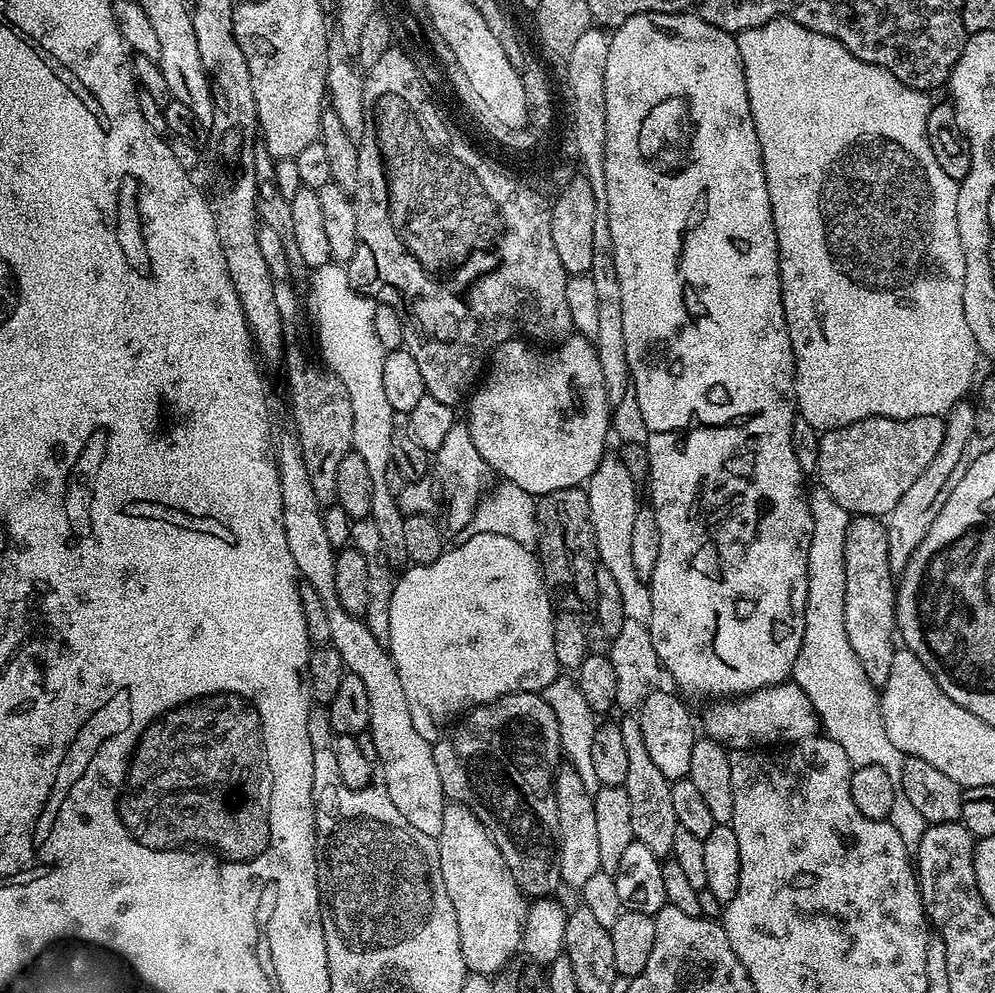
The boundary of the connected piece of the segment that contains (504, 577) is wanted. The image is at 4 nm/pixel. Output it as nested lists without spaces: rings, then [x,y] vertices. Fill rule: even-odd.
[[[498,533],[475,534],[468,542],[443,551],[441,556],[429,565],[412,564],[399,573],[394,594],[390,598],[390,634],[386,647],[392,653],[398,678],[402,678],[402,690],[406,693],[406,702],[410,706],[410,722],[414,722],[414,730],[418,730],[418,734],[422,734],[422,738],[429,742],[439,740],[453,721],[471,712],[473,708],[515,692],[543,693],[544,688],[550,686],[562,672],[554,654],[554,604],[546,595],[544,577],[540,575],[537,557],[527,547],[514,542],[514,538],[506,538]]]

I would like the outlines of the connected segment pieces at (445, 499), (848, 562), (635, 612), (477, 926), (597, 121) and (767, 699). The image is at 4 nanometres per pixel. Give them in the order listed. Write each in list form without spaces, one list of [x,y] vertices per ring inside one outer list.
[[[457,422],[454,426],[450,426],[442,446],[438,446],[438,450],[434,453],[434,474],[435,470],[437,476],[435,479],[442,493],[442,516],[444,512],[442,528],[445,533],[455,534],[474,518],[475,510],[486,496],[486,489],[489,487],[489,466],[482,458],[482,454],[478,454],[474,438],[470,438],[467,423]]]
[[[875,516],[851,517],[849,524],[846,526],[844,565],[846,566],[846,594],[844,595],[846,638],[850,638],[850,646],[854,649],[854,654],[858,654],[858,662],[862,662],[862,670],[866,670],[866,678],[872,683],[873,687],[879,690],[884,687],[886,678],[890,678],[890,666],[894,662],[894,654],[898,651],[898,633],[896,630],[897,587],[894,585],[894,573],[889,568],[883,519]]]
[[[613,450],[605,451],[597,470],[586,482],[590,498],[590,522],[594,526],[594,542],[598,542],[600,563],[614,577],[618,591],[622,593],[624,619],[647,624],[652,617],[652,590],[647,579],[639,576],[630,558],[630,534],[638,509],[637,481],[624,464],[621,455]]]
[[[455,802],[445,803],[444,809],[442,810],[442,830],[440,831],[440,835],[436,837],[436,845],[438,846],[438,858],[440,859],[440,869],[442,870],[442,882],[446,882],[446,894],[450,894],[450,903],[454,906],[454,914],[458,914],[458,938],[462,942],[462,958],[464,959],[464,964],[468,967],[469,973],[477,972],[483,976],[493,977],[496,973],[513,963],[517,959],[516,952],[518,956],[518,953],[521,951],[524,943],[526,897],[520,891],[514,874],[510,874],[510,866],[506,866],[506,858],[502,858],[502,850],[498,850],[494,838],[490,838],[486,826],[482,826],[482,822],[478,822],[478,818],[472,813],[471,808]]]
[[[593,26],[578,37],[574,50],[566,58],[568,64],[568,116],[572,119],[571,143],[584,152],[583,176],[594,190],[594,255],[587,275],[594,282],[598,294],[598,334],[594,341],[598,363],[602,365],[602,378],[606,378],[608,403],[619,406],[630,392],[630,377],[626,362],[626,337],[622,330],[622,298],[618,294],[618,270],[614,266],[614,246],[610,238],[610,222],[606,210],[606,54],[609,33],[603,27]]]
[[[794,682],[775,684],[746,692],[739,698],[720,698],[704,712],[702,732],[709,740],[717,740],[729,750],[737,748],[755,749],[757,746],[791,746],[821,731],[810,698]]]

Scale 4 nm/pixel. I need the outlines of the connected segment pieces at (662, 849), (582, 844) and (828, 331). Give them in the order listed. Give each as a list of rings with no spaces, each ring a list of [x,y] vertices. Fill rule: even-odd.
[[[628,714],[619,721],[622,738],[626,742],[627,769],[626,782],[622,787],[630,794],[630,826],[632,839],[647,846],[650,854],[661,858],[671,857],[674,846],[674,830],[677,828],[674,818],[674,805],[670,798],[672,781],[654,766],[650,754],[646,750],[646,742],[642,742],[642,726],[635,715]]]
[[[564,766],[556,773],[556,805],[560,831],[560,883],[566,889],[582,890],[590,878],[600,871],[598,858],[598,829],[594,819],[593,795],[583,788],[578,772]]]
[[[777,18],[777,19],[775,19],[775,20],[771,20],[771,21],[770,21],[770,22],[766,22],[766,23],[765,23],[765,24],[763,24],[763,25],[762,25],[762,26],[754,26],[754,27],[753,27],[753,28],[751,28],[751,29],[750,29],[750,30],[742,30],[742,31],[741,31],[741,32],[737,32],[737,33],[735,33],[735,37],[736,37],[736,41],[737,41],[737,42],[738,42],[738,54],[739,54],[739,55],[740,55],[740,57],[741,57],[741,58],[742,58],[742,66],[743,66],[743,67],[744,67],[744,77],[745,77],[745,78],[746,78],[746,94],[747,94],[747,95],[748,95],[748,101],[749,101],[749,102],[750,102],[750,114],[751,114],[751,115],[752,115],[752,117],[753,117],[753,118],[754,118],[754,130],[758,130],[758,142],[759,142],[759,143],[760,143],[760,149],[761,149],[761,150],[762,150],[762,166],[763,166],[763,167],[764,167],[764,173],[765,173],[765,174],[766,174],[766,190],[770,190],[770,210],[771,210],[771,211],[772,211],[772,217],[773,217],[773,218],[774,218],[774,230],[775,230],[775,231],[776,231],[776,241],[777,241],[777,242],[778,242],[778,254],[779,254],[779,255],[780,255],[780,285],[781,285],[781,286],[782,286],[782,306],[783,306],[783,307],[784,307],[784,313],[785,313],[785,314],[786,314],[786,326],[787,326],[787,327],[788,327],[788,333],[789,333],[789,334],[790,334],[790,346],[791,346],[791,347],[792,347],[792,349],[793,349],[793,350],[794,350],[794,362],[795,362],[795,363],[796,363],[796,399],[795,399],[795,401],[794,401],[794,403],[795,403],[795,406],[796,406],[796,411],[797,411],[797,413],[798,413],[798,416],[799,416],[799,419],[802,419],[802,420],[805,420],[805,421],[806,421],[806,422],[810,422],[810,426],[811,426],[811,427],[812,427],[812,428],[814,428],[814,429],[816,429],[816,431],[817,431],[817,433],[820,433],[820,434],[823,434],[823,433],[825,433],[825,432],[829,432],[829,430],[830,430],[830,429],[831,429],[831,428],[841,428],[841,427],[842,427],[842,426],[850,426],[850,425],[851,425],[851,424],[853,424],[853,423],[854,423],[854,422],[858,422],[858,421],[859,421],[859,420],[865,420],[865,419],[866,419],[866,418],[870,418],[870,417],[871,417],[871,416],[881,416],[881,417],[882,417],[882,418],[890,418],[890,419],[891,419],[891,420],[909,420],[909,419],[910,419],[910,418],[922,418],[922,417],[923,417],[923,416],[938,416],[938,417],[943,417],[943,416],[944,416],[944,415],[945,415],[945,414],[947,414],[947,413],[948,413],[948,412],[949,412],[949,411],[950,411],[950,410],[951,410],[951,409],[952,409],[952,408],[953,408],[953,406],[955,406],[955,405],[956,405],[956,404],[958,404],[958,403],[961,403],[961,401],[963,401],[963,400],[964,400],[964,399],[965,399],[965,397],[967,397],[967,396],[964,396],[964,395],[966,395],[966,394],[967,394],[967,392],[968,392],[968,391],[969,391],[969,393],[971,393],[971,392],[972,392],[972,391],[973,391],[973,388],[974,388],[974,381],[975,381],[975,380],[976,380],[976,379],[977,379],[977,376],[976,376],[976,360],[977,360],[977,361],[978,361],[978,353],[977,353],[977,351],[976,351],[976,343],[975,343],[975,342],[974,342],[974,334],[970,334],[970,326],[966,326],[966,318],[965,318],[965,316],[964,316],[964,313],[963,313],[963,311],[962,311],[962,281],[964,281],[964,279],[966,279],[966,258],[965,258],[965,256],[964,256],[964,255],[962,255],[962,241],[961,241],[961,240],[960,240],[960,239],[958,239],[958,190],[959,190],[959,189],[960,189],[960,185],[959,185],[959,183],[958,183],[958,182],[957,182],[957,180],[955,180],[955,179],[954,179],[954,178],[950,178],[950,174],[946,174],[946,170],[942,170],[942,166],[938,166],[938,158],[934,158],[934,150],[930,150],[930,138],[929,138],[929,137],[928,137],[928,135],[927,135],[927,134],[926,134],[926,118],[927,118],[927,117],[928,117],[928,115],[929,115],[929,114],[930,114],[930,110],[931,110],[931,109],[932,109],[932,105],[933,105],[933,101],[932,101],[932,100],[931,100],[931,99],[929,99],[929,100],[928,100],[928,96],[929,96],[929,93],[928,93],[928,92],[927,92],[927,91],[924,91],[924,90],[921,90],[921,89],[919,89],[919,88],[911,88],[911,87],[910,87],[910,86],[906,86],[906,85],[905,85],[905,84],[903,84],[903,83],[902,83],[902,82],[898,82],[898,78],[894,78],[894,74],[890,74],[890,70],[886,70],[886,69],[885,69],[885,68],[883,68],[883,67],[882,67],[882,66],[874,66],[874,65],[873,65],[873,64],[871,64],[871,63],[870,63],[870,62],[862,62],[862,58],[854,58],[854,54],[850,54],[850,50],[846,50],[846,46],[842,46],[842,42],[838,42],[838,41],[837,41],[837,40],[835,40],[835,39],[834,39],[834,38],[830,38],[830,37],[829,37],[829,36],[827,36],[827,35],[826,35],[826,34],[818,34],[818,33],[817,33],[817,32],[811,32],[811,31],[810,31],[810,30],[809,30],[809,29],[808,29],[808,28],[807,28],[807,27],[806,27],[806,26],[802,26],[802,25],[801,25],[801,24],[799,24],[799,23],[798,23],[798,22],[794,22],[794,21],[793,21],[793,20],[785,20],[785,19],[783,19],[783,18]]]

